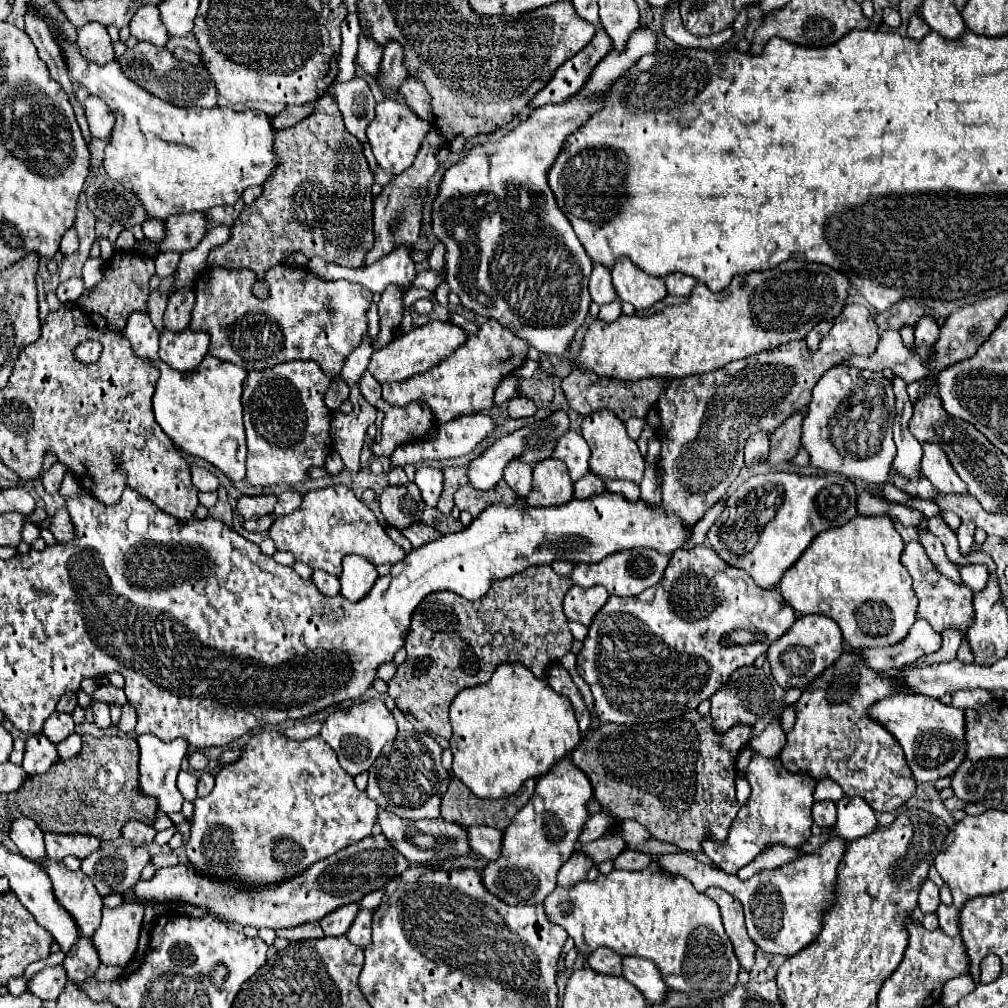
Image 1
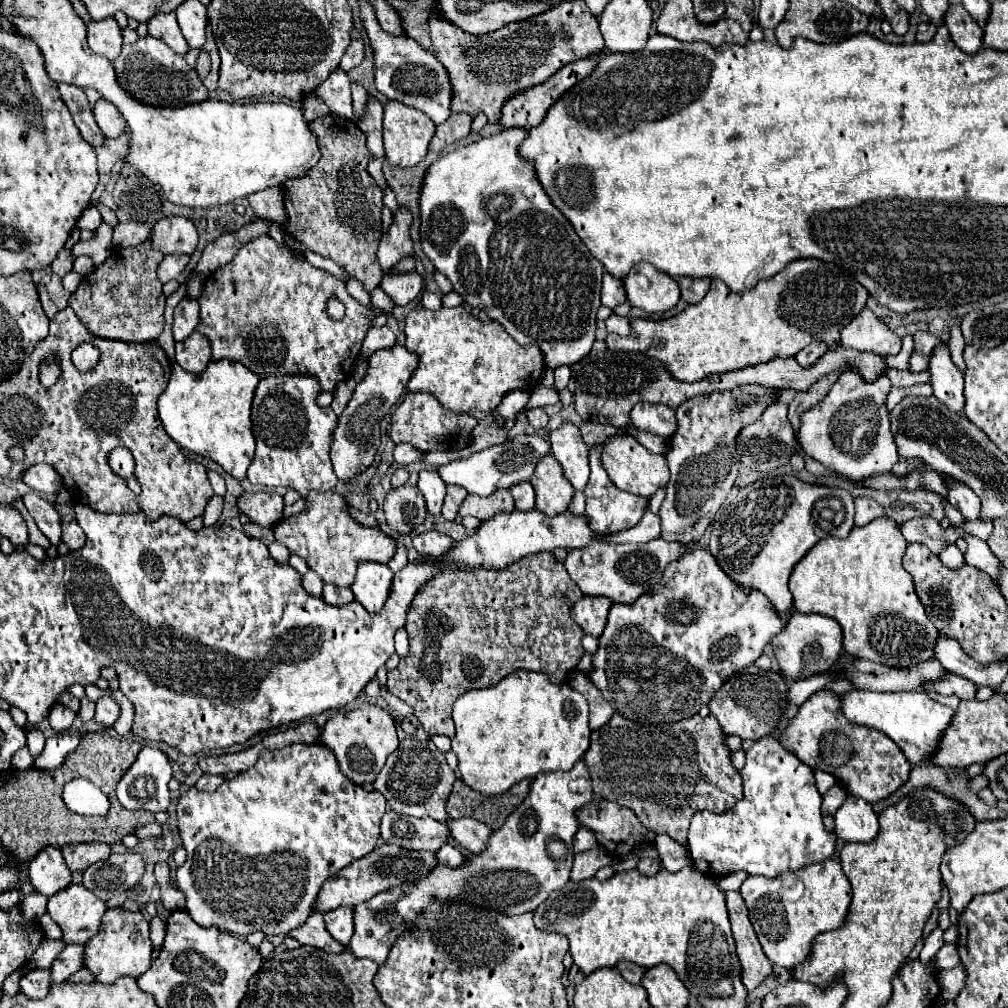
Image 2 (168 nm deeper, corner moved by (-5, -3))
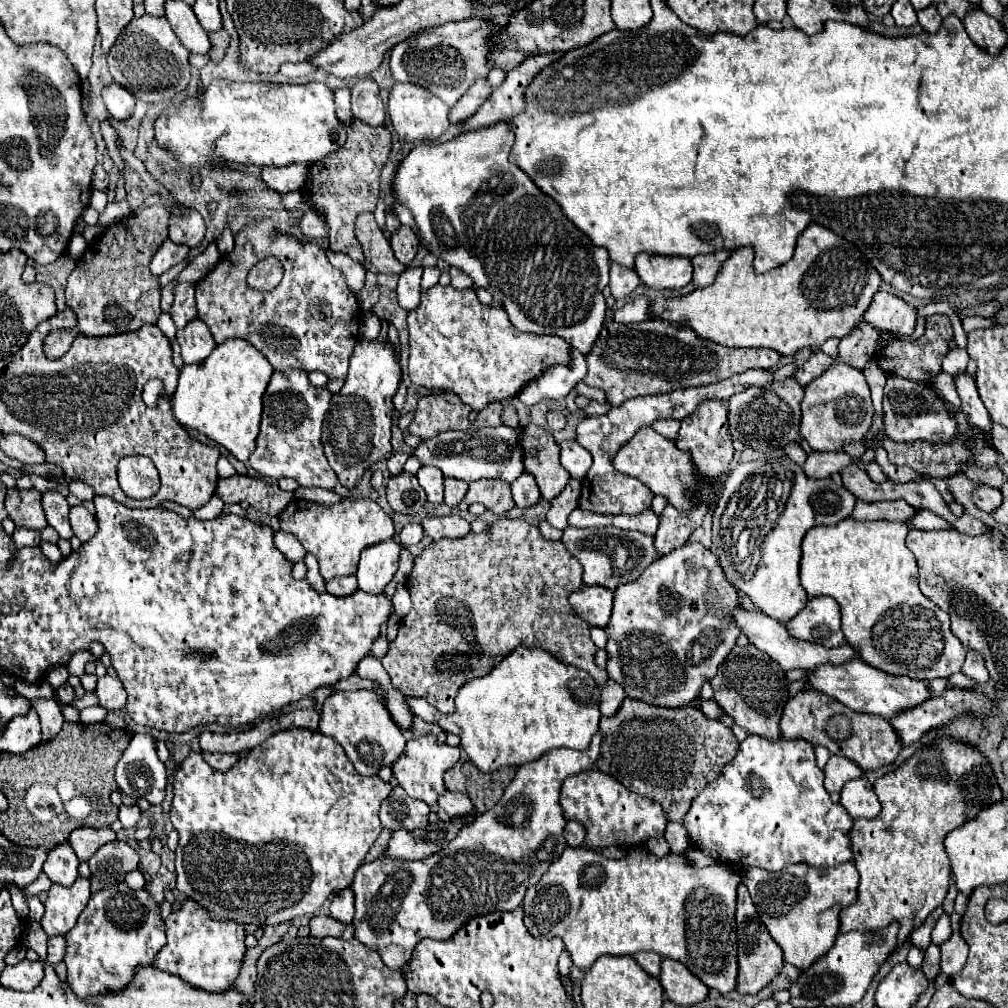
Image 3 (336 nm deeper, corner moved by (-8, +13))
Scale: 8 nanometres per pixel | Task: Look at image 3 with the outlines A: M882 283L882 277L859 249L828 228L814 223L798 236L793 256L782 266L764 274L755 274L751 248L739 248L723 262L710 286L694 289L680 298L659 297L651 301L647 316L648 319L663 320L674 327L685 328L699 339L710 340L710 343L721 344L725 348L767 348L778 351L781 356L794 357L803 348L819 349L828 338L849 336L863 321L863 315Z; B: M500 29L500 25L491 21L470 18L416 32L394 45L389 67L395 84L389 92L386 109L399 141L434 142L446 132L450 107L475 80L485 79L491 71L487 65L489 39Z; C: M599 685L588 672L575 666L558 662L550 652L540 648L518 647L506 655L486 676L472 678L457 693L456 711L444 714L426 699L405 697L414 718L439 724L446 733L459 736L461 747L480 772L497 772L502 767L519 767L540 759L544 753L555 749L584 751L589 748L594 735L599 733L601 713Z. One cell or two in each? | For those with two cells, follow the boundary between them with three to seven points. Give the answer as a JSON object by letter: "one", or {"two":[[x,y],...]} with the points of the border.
{"A":"one","B":{"two":[[395,83],[409,82],[424,87],[449,107]]},"C":"one"}

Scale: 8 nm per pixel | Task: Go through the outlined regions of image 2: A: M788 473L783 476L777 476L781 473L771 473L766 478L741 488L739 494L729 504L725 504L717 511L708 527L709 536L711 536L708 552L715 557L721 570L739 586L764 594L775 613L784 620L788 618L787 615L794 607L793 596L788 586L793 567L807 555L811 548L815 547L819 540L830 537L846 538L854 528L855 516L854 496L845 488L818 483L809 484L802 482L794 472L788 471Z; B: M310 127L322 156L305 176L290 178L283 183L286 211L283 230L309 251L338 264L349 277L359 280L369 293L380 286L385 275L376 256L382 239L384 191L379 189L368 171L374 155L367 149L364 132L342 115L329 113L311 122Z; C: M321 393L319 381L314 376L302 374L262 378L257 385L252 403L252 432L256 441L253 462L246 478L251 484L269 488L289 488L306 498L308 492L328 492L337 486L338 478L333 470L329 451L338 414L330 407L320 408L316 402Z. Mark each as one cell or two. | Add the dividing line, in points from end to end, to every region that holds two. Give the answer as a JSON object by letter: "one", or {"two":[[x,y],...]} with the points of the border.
{"A":"one","B":"one","C":"one"}

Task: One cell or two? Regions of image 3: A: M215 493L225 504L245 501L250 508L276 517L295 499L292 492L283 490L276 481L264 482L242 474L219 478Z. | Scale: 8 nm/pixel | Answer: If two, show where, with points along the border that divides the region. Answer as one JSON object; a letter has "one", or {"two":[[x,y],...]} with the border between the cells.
{"A":"one"}

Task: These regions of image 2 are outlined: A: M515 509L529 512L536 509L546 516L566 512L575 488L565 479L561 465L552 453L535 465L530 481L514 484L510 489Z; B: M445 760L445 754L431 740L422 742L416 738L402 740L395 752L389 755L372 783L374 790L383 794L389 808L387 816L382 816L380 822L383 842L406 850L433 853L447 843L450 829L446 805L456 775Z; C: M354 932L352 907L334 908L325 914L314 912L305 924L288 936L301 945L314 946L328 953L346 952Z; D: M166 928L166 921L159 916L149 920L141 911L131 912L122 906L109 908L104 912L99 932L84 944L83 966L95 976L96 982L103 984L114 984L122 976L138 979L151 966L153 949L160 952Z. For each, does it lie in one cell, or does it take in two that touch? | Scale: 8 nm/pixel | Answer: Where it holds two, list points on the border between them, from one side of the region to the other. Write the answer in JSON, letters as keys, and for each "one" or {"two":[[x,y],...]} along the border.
{"A":{"two":[[530,481],[534,491],[535,508]]},"B":{"two":[[389,808],[401,814],[414,817],[430,816],[439,821],[446,822]]},"C":{"two":[[324,914],[323,921],[326,929],[338,941],[347,946]]},"D":{"two":[[150,920],[149,936],[154,948]]}}

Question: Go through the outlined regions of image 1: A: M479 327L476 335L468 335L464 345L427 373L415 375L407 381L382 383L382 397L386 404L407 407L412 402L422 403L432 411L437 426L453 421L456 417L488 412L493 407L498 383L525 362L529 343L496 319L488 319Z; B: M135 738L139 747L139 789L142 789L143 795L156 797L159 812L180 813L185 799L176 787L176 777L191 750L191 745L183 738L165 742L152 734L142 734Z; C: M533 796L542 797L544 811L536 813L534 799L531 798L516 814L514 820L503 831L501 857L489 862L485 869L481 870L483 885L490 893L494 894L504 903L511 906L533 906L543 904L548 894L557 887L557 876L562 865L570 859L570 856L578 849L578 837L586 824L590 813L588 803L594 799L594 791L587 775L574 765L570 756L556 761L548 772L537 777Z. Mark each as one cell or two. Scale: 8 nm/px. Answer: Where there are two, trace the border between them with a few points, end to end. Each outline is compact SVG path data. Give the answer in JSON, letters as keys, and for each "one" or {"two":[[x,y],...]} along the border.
{"A":"one","B":"one","C":"one"}

